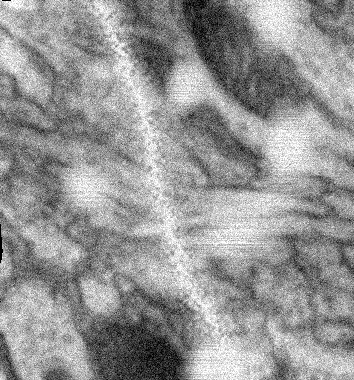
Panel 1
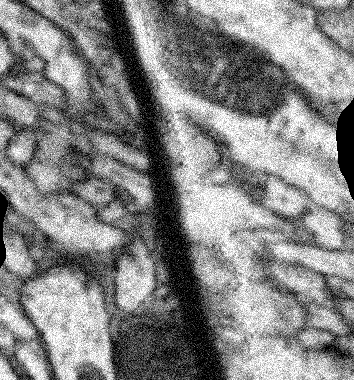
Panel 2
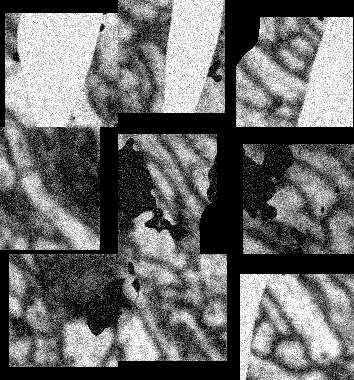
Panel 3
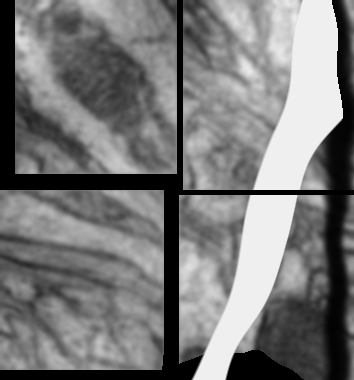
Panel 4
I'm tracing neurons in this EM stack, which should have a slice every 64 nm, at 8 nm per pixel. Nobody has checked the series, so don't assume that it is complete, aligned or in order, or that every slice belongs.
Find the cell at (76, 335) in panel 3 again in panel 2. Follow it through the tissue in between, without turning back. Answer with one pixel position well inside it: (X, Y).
(137, 282)

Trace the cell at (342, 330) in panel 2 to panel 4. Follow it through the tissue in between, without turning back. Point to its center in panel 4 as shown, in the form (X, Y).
(106, 350)

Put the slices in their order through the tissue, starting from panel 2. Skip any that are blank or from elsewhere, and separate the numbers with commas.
2, 1, 4, 3

